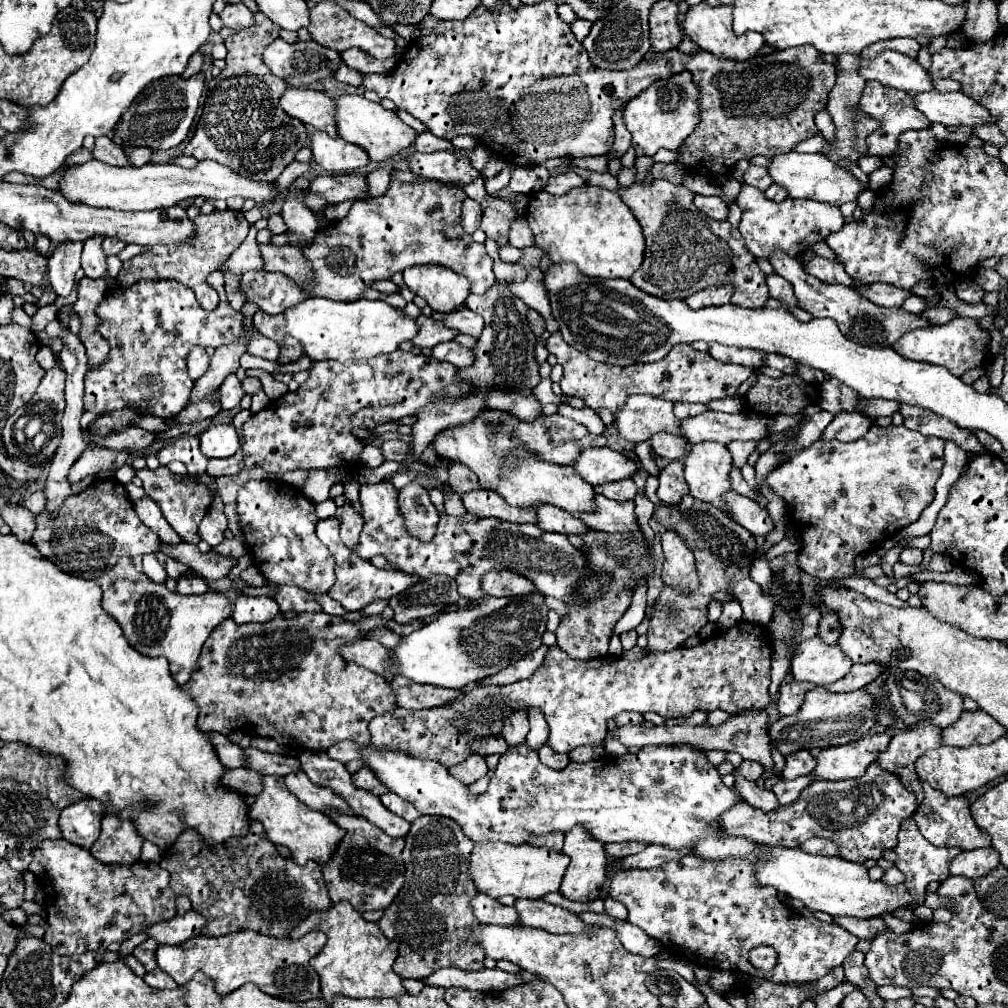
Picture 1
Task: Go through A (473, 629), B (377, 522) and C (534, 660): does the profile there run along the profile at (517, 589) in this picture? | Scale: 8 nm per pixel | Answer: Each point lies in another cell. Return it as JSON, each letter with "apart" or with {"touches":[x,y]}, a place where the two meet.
{"A":{"touches":[510,596]},"B":{"touches":[510,571]},"C":"apart"}

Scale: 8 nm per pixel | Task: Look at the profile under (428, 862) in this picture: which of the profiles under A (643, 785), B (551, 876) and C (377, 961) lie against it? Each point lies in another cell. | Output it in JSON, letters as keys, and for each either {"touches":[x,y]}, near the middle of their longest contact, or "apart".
{"A":{"touches":[452,821]},"B":{"touches":[469,871]},"C":{"touches":[387,937]}}

